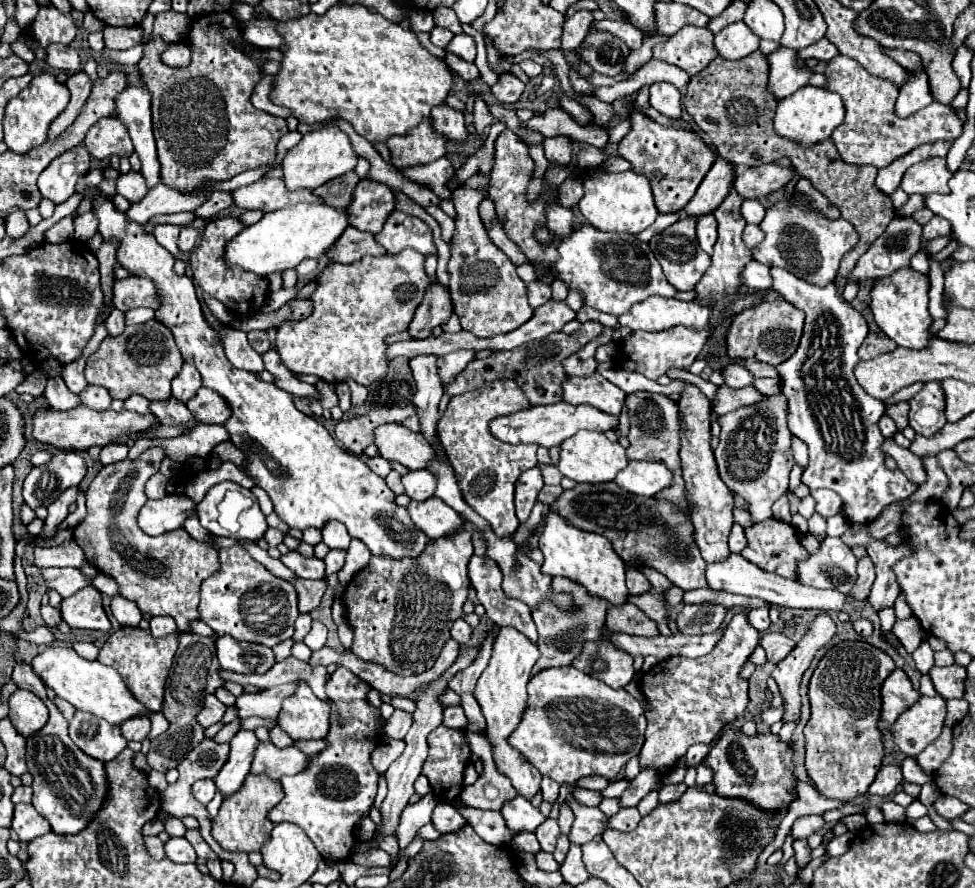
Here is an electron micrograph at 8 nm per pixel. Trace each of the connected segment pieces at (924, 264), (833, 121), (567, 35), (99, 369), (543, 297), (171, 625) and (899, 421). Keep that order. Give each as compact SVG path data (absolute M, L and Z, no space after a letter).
M918 252L914 258L912 258L912 264L910 264L916 272L920 274L928 274L930 272L930 262L928 262L928 256L924 256L922 252Z
M802 86L802 90L796 90L792 96L788 96L778 104L774 116L774 130L778 136L788 138L790 142L802 148L812 148L814 144L828 140L832 130L840 126L842 120L844 120L844 104L838 94L832 94L824 88Z
M578 10L574 16L568 16L564 22L564 34L562 34L562 48L572 50L576 48L592 24L592 12L590 10Z
M148 320L140 326L126 326L124 334L116 338L104 338L100 348L90 356L86 364L88 384L104 386L112 398L124 400L132 394L140 394L148 400L170 398L170 382L182 368L182 354L174 346L174 336L162 322Z
M538 280L530 282L528 284L528 302L530 306L536 310L538 306L542 306L544 302L550 300L550 286L548 284L542 284Z
M152 616L150 618L150 632L154 638L164 638L168 634L178 632L178 628L176 628L174 618L170 618L170 616Z
M900 402L886 408L886 414L896 422L898 432L902 432L908 426L908 402Z

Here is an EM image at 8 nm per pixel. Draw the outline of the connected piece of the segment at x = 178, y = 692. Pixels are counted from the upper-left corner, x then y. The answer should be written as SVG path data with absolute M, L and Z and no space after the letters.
M180 634L178 642L180 646L176 652L174 668L166 682L164 708L162 708L162 714L170 720L170 728L150 744L150 752L148 752L150 768L164 774L176 768L182 762L182 758L186 758L186 754L204 740L204 728L196 722L196 714L198 710L202 710L202 698L206 696L206 676L216 658L214 638L206 638L198 634Z

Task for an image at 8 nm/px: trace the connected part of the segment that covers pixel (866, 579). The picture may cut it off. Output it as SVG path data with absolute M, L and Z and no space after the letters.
M864 556L862 560L858 560L858 578L856 578L856 584L854 584L854 590L850 590L848 598L854 598L854 600L864 600L868 598L870 594L870 586L874 582L874 564L868 556Z

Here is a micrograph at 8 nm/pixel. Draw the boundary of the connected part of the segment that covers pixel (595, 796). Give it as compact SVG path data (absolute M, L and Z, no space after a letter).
M576 788L574 796L576 796L576 800L578 800L580 804L584 804L584 806L598 806L600 800L602 800L600 792L594 792L594 790L582 790L582 788Z

